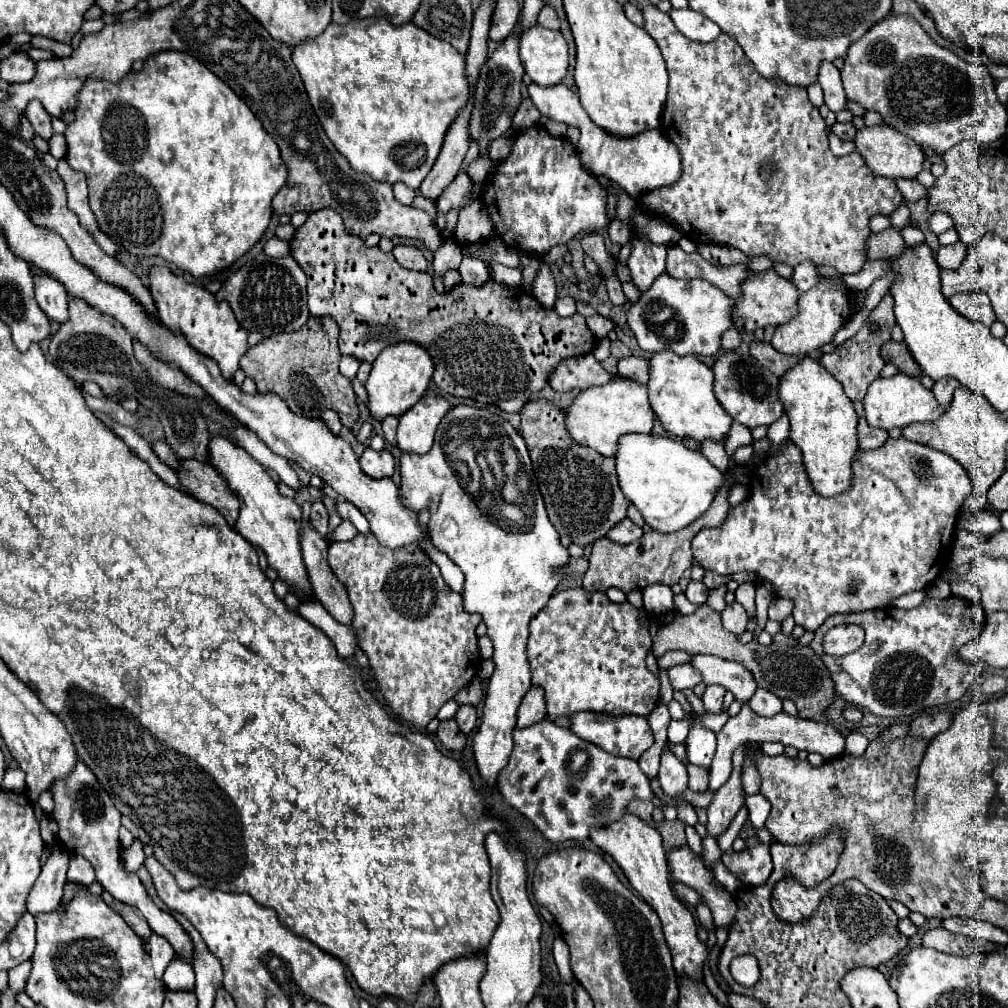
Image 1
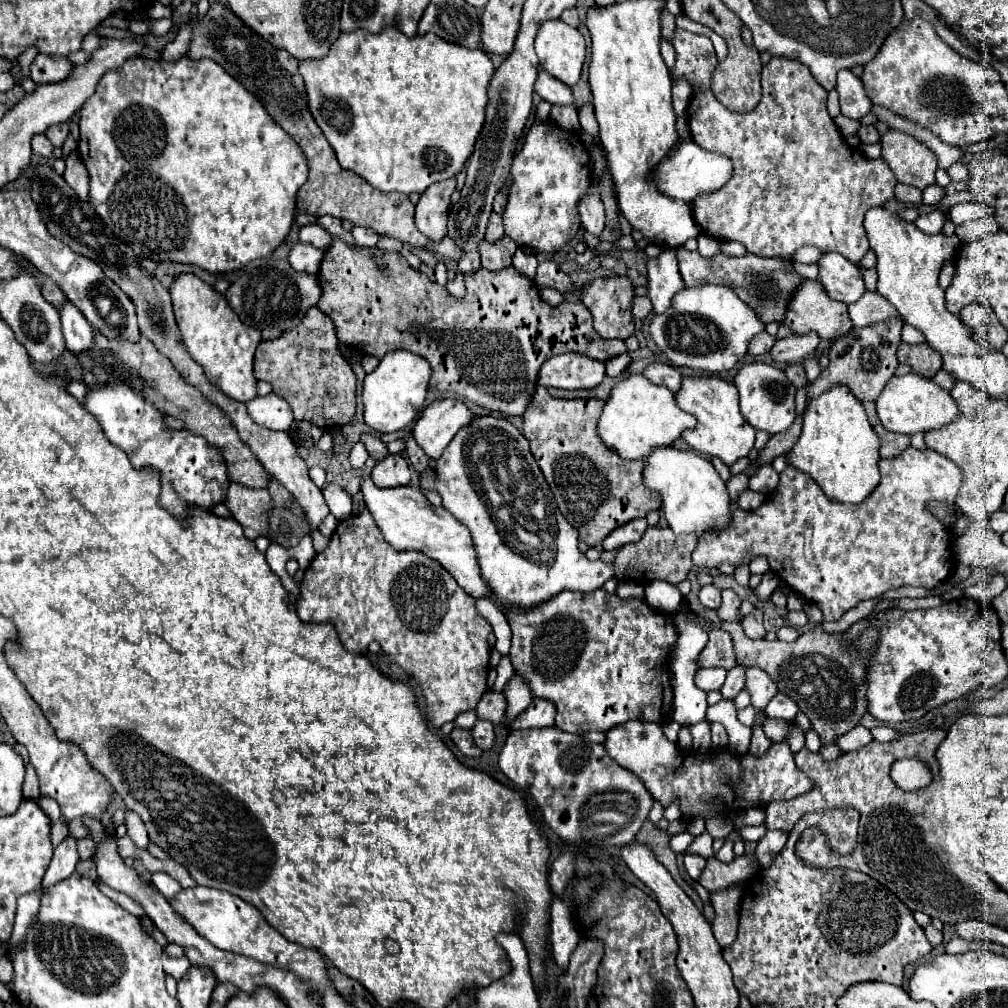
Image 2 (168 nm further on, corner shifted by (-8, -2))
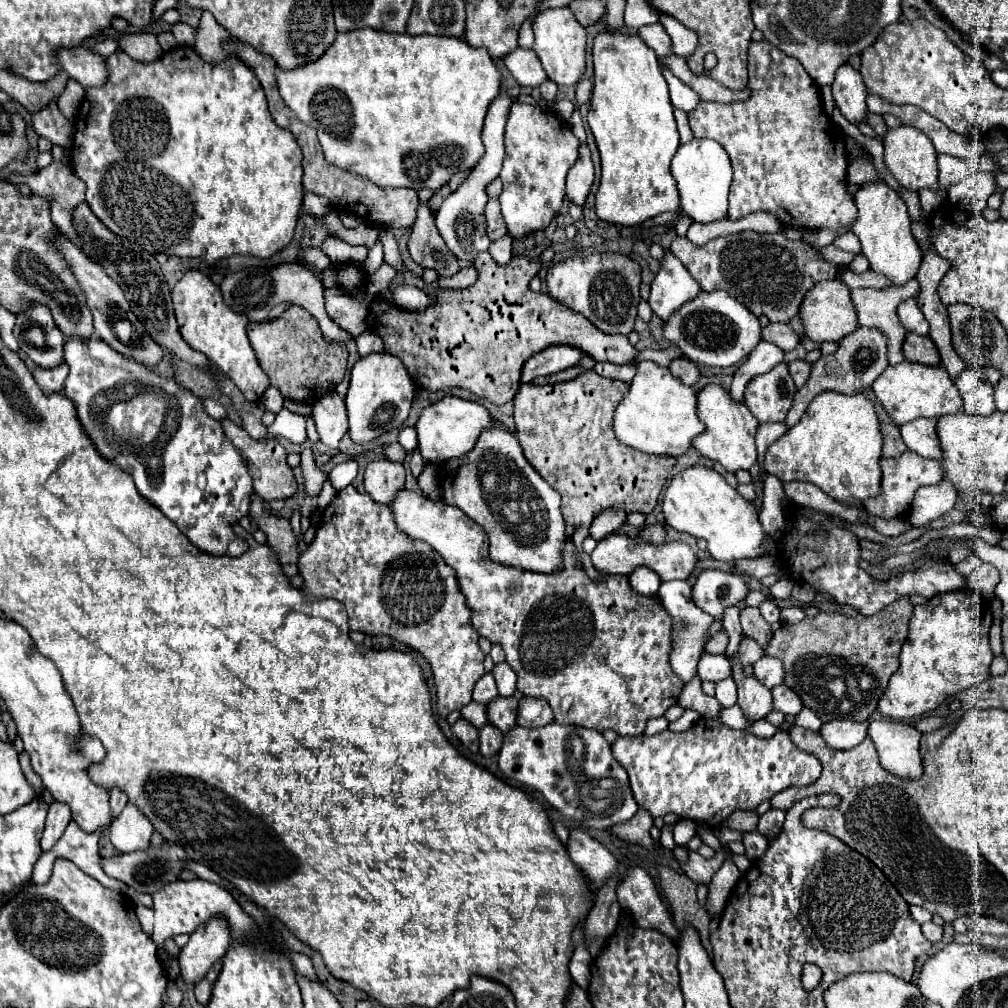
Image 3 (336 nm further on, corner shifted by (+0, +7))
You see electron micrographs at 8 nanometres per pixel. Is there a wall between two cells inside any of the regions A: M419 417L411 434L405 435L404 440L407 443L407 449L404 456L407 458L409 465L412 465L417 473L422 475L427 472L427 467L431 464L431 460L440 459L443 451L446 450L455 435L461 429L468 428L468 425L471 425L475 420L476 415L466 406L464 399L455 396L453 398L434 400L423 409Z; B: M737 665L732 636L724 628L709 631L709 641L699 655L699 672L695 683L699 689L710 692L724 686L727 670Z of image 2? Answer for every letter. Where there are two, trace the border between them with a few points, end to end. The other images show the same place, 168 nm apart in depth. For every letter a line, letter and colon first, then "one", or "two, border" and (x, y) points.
A: two, border (411, 433), (415, 443), (431, 459)
B: two, border (701, 668), (722, 666), (727, 669)

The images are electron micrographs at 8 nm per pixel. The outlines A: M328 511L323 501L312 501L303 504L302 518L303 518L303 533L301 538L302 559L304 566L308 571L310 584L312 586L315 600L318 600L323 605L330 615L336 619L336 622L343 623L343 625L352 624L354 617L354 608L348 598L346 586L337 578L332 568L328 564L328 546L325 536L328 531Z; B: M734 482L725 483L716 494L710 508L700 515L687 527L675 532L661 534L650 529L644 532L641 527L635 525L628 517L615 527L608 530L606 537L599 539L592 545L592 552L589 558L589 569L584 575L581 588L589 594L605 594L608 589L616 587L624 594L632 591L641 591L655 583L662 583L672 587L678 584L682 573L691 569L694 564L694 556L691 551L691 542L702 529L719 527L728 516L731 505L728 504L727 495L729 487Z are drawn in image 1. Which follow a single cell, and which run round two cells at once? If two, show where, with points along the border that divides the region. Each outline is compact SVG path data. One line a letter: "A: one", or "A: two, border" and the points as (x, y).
A: two, border (311, 502), (308, 524), (324, 537)
B: two, border (644, 533), (635, 541), (627, 544), (613, 542), (607, 535)

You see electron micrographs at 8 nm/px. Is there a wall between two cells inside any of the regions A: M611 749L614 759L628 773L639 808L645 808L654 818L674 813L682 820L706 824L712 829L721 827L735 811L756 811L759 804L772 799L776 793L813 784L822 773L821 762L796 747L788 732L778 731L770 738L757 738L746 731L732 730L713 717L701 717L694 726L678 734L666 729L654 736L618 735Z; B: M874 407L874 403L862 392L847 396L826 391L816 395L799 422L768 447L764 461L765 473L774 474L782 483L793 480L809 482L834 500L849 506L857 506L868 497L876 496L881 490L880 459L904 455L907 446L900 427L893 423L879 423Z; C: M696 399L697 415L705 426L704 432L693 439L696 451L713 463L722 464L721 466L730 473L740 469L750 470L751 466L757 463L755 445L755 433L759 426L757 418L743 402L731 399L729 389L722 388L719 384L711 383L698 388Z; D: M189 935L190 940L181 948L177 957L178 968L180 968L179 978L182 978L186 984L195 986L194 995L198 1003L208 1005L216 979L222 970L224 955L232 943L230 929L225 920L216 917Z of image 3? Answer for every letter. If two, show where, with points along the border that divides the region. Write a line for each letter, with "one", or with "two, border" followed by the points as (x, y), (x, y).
A: one
B: two, border (881, 424), (879, 426), (882, 437), (881, 457)
C: one
D: two, border (222, 961), (218, 960), (207, 971), (205, 976), (194, 985)

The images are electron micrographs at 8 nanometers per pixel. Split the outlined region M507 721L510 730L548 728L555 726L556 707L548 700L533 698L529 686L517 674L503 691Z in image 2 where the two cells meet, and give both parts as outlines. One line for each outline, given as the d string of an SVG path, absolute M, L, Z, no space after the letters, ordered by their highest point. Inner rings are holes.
M517 674L509 681L503 693L507 702L507 721L505 721L505 724L508 725L530 706L533 697L531 692L529 692L529 686L520 680Z
M533 698L530 706L508 724L510 730L555 726L556 707L548 700Z

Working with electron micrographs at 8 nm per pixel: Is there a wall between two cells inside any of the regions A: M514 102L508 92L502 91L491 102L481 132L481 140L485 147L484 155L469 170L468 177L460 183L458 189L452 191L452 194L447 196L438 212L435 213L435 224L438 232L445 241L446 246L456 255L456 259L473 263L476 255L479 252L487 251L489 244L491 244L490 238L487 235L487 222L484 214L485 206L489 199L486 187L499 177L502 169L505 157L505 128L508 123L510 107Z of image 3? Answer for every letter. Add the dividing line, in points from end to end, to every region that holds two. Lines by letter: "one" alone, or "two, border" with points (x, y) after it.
A: one

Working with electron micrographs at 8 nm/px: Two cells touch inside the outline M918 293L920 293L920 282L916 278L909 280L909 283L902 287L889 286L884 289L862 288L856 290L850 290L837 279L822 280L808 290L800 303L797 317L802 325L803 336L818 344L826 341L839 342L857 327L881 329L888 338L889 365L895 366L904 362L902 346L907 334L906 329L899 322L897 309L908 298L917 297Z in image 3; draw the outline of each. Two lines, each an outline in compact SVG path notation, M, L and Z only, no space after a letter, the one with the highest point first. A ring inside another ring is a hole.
M916 278L909 280L909 283L902 287L889 286L884 289L862 288L851 290L851 299L856 311L859 327L881 329L881 331L884 332L885 337L888 338L887 358L889 365L891 366L901 364L905 359L904 353L902 352L902 346L907 331L899 322L897 315L898 306L908 298L917 297L918 293L920 293L920 282L918 282L918 279Z
M837 279L822 280L808 290L800 303L797 317L802 325L803 336L818 344L826 341L839 342L859 327L851 299L851 290Z

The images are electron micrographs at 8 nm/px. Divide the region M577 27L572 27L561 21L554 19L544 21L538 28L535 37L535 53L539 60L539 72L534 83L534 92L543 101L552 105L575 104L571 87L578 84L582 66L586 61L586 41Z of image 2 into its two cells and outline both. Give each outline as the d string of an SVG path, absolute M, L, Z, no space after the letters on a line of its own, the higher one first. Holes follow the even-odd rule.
M559 18L544 21L535 37L539 68L568 87L574 87L586 61L586 41L582 36L577 27Z
M541 69L534 83L534 92L537 93L543 101L550 102L552 105L575 104L571 87L568 87L568 85L565 85L562 81L555 79Z

